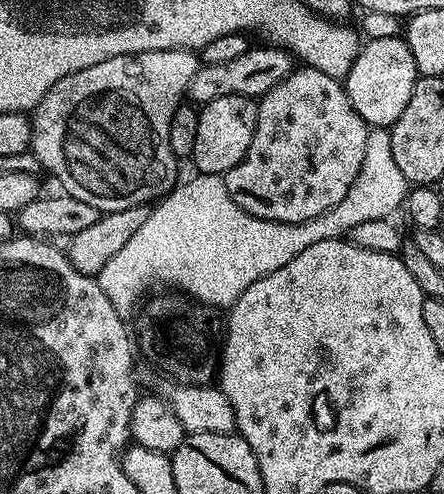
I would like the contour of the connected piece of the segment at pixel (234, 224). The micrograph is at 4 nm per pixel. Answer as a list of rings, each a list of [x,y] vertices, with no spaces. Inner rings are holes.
[[[371,129],[368,133],[368,142],[364,145],[364,165],[360,165],[360,173],[356,173],[352,189],[344,193],[344,201],[340,201],[340,205],[332,205],[332,209],[328,209],[320,217],[312,217],[303,223],[281,223],[249,215],[247,211],[240,209],[240,205],[236,205],[236,201],[232,201],[232,197],[228,197],[223,176],[201,173],[195,176],[195,179],[190,179],[187,183],[179,182],[161,196],[150,207],[148,221],[144,221],[144,225],[136,229],[135,235],[128,237],[120,253],[116,253],[116,257],[112,257],[108,265],[98,271],[96,278],[100,289],[104,289],[104,297],[108,297],[108,301],[112,301],[112,305],[120,313],[126,313],[129,307],[137,308],[153,283],[171,283],[172,286],[187,291],[191,300],[208,307],[229,309],[241,297],[244,289],[248,289],[248,285],[260,281],[260,277],[268,277],[268,273],[276,273],[276,269],[288,265],[292,257],[300,257],[300,253],[304,253],[304,249],[311,245],[316,245],[316,241],[349,236],[350,231],[363,221],[391,218],[395,214],[393,211],[405,204],[408,190],[404,173],[400,173],[400,165],[396,165],[396,157],[392,157],[392,137],[386,129]]]

